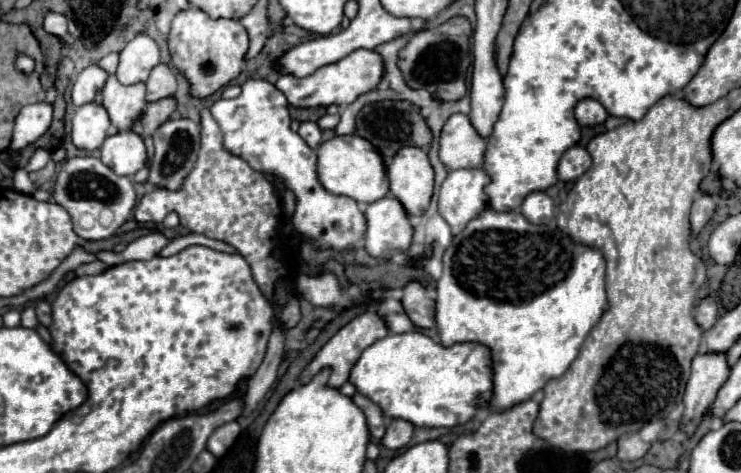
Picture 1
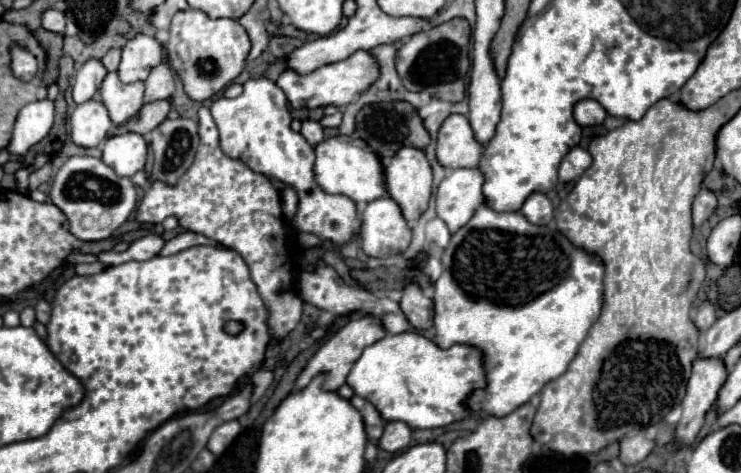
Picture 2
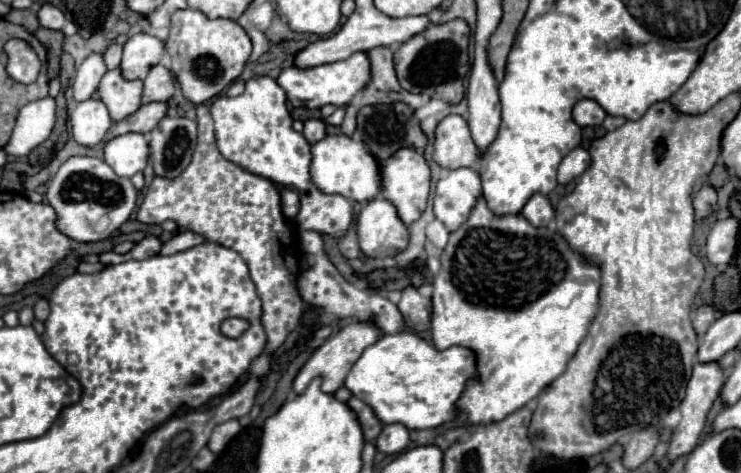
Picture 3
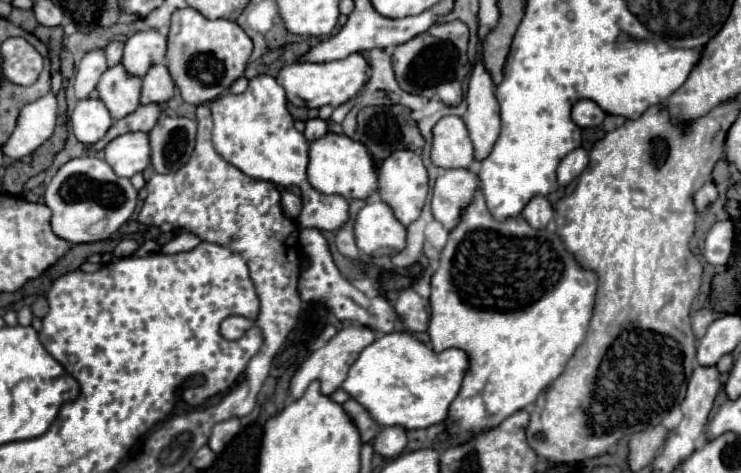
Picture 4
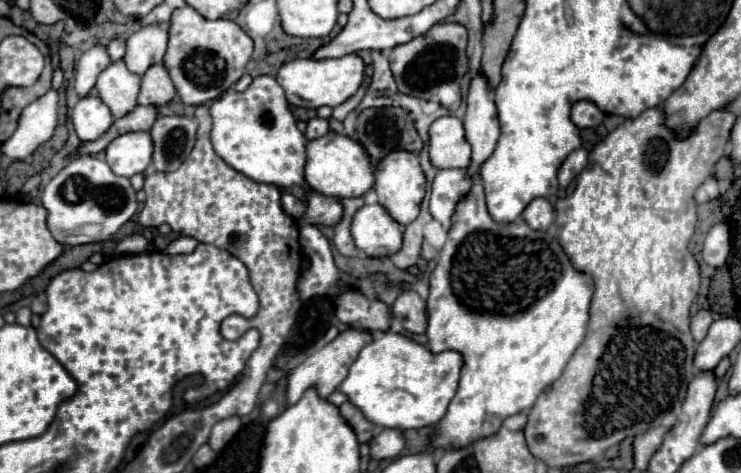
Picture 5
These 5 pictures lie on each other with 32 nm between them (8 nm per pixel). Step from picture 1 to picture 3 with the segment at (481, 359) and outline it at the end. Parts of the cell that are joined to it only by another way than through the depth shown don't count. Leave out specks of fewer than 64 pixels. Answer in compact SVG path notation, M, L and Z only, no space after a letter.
M404 330L384 334L378 342L368 346L346 376L344 388L368 404L382 424L404 424L408 430L414 430L450 422L452 404L456 404L456 396L460 396L460 388L464 388L468 376L476 376L472 352L466 348L436 352L432 344Z

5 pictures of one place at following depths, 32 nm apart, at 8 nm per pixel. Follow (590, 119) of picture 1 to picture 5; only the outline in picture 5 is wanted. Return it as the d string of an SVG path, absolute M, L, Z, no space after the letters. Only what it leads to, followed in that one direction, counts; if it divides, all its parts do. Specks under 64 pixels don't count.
M582 100L572 106L570 118L578 128L596 128L598 124L602 124L604 114L596 108L596 104Z

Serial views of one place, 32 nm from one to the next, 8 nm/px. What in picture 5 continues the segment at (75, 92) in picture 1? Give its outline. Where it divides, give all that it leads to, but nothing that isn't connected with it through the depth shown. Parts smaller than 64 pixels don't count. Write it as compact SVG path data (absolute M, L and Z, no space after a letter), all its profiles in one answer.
M96 44L86 50L76 64L76 92L78 96L88 96L96 84L98 74L110 64L106 46Z

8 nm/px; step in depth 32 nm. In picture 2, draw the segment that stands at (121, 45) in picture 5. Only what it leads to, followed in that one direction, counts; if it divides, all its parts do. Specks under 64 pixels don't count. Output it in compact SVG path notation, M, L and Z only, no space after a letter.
M112 48L112 50L108 50L108 54L102 58L102 64L106 66L108 72L114 72L114 70L118 68L118 64L120 64L120 54L122 54L120 48Z

